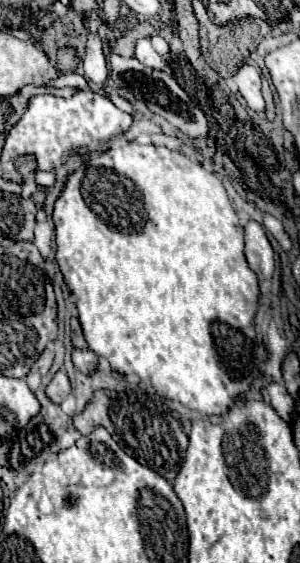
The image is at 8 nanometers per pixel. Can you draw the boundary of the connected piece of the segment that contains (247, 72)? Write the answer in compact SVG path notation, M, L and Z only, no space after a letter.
M242 65L238 69L238 73L234 75L234 81L236 81L242 97L246 99L248 107L256 113L264 113L266 103L262 97L262 81L260 81L258 69L250 67L250 65Z

